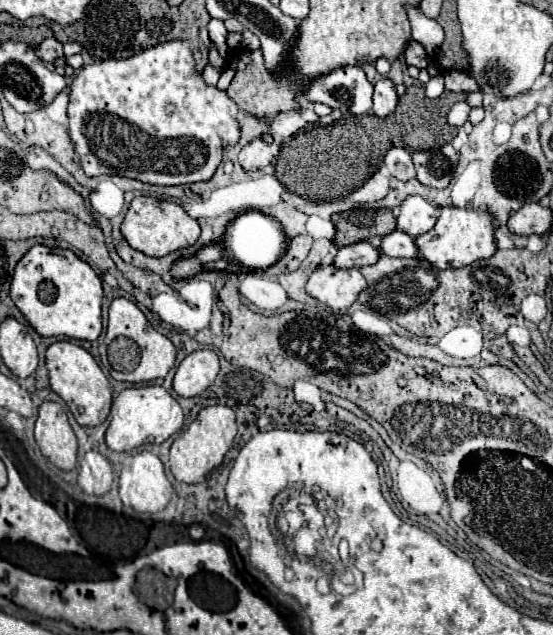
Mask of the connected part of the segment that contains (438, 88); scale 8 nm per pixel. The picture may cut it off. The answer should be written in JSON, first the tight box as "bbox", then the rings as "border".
{"bbox":[425,76,445,98],"border":[[[433,76],[427,84],[425,84],[425,94],[429,98],[439,98],[445,92],[445,84],[443,84],[443,76]]]}

